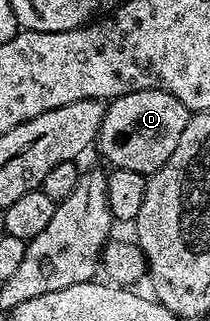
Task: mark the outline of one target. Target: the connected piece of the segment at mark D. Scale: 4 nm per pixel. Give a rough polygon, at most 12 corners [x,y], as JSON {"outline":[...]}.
{"outline":[[162,89],[106,104],[95,145],[148,177],[190,116]]}

